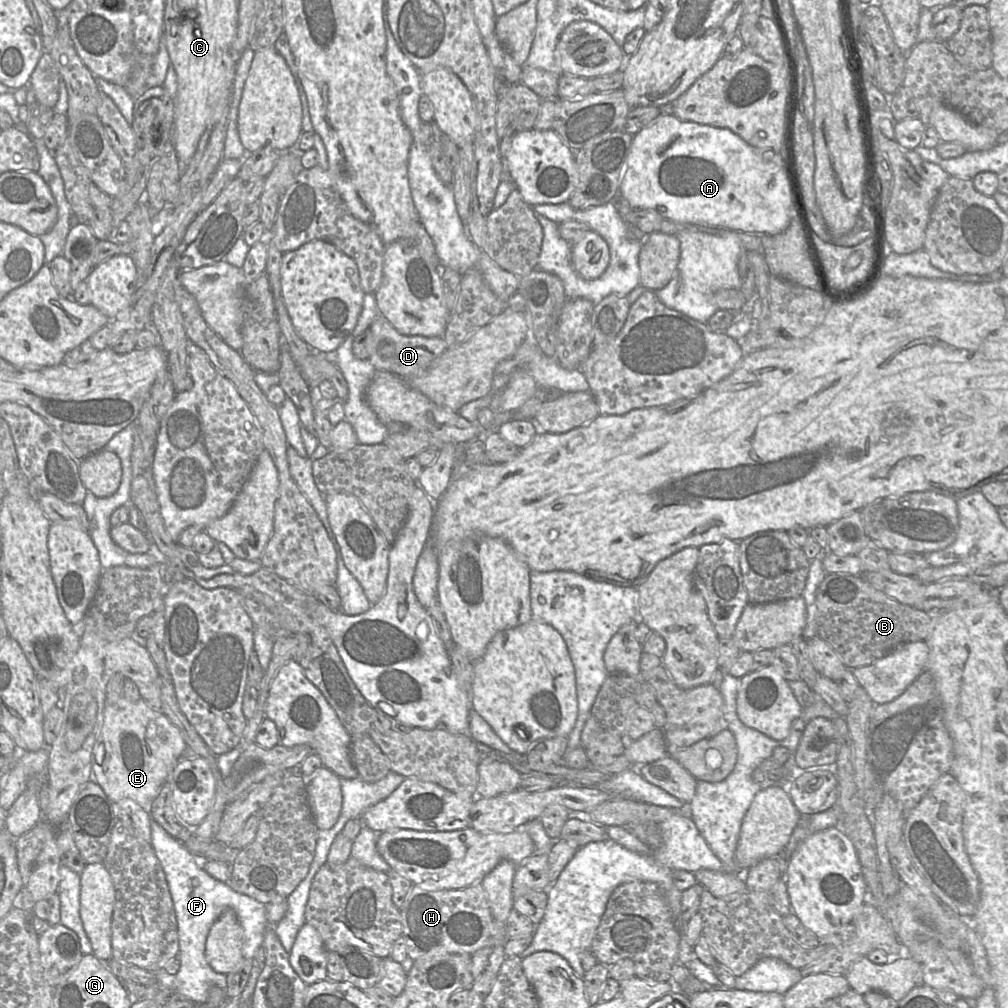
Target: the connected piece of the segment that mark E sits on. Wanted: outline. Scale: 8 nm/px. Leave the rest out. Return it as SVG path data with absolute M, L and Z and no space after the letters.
M121 696L114 703L106 703L103 725L92 753L92 777L113 803L133 800L150 812L152 802L169 780L186 746L180 730L161 711L151 708L142 698L130 701Z

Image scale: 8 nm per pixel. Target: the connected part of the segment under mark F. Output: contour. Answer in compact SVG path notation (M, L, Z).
M152 818L151 845L166 876L177 918L179 939L177 958L180 961L180 968L173 977L171 989L195 1002L205 1003L211 986L216 985L224 990L227 987L227 974L213 970L205 958L205 944L211 926L224 909L232 908L244 930L243 957L255 959L258 948L263 944L264 933L270 925L267 907L208 874L184 844L168 834Z

